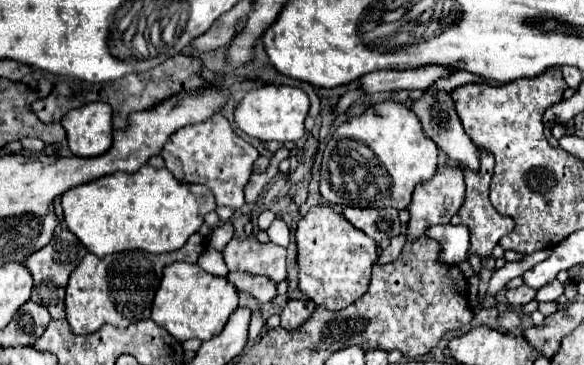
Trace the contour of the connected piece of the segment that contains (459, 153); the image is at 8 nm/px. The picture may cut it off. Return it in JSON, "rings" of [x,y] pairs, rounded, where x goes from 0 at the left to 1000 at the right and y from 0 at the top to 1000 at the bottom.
{"rings":[[[767,252],[729,258],[709,274],[705,301],[719,323],[733,378],[743,378],[771,449],[798,444],[798,455],[818,455],[818,405],[798,373]]]}

